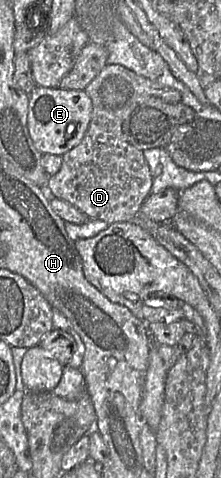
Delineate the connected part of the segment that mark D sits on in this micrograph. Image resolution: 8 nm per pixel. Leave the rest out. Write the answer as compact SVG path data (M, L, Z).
M107 64L84 89L92 101L92 114L89 127L82 141L73 149L62 155L60 170L51 175L44 188L50 197L65 200L85 213L90 219L99 219L109 224L129 222L138 216L141 206L151 194L153 177L143 150L127 141L123 124L141 96L153 96L170 104L181 101L179 91L137 75L133 71L116 64Z

